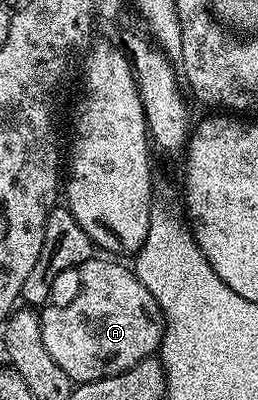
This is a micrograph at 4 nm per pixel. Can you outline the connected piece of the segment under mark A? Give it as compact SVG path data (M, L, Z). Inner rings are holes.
M92 256L88 262L77 267L79 295L68 306L48 305L41 314L41 336L45 342L45 352L49 352L53 360L57 360L57 368L62 368L65 376L69 376L75 384L125 372L152 357L163 341L163 322L159 305L155 303L145 284L141 284L134 269L127 267L126 270L119 263L122 261L99 257L103 256Z

